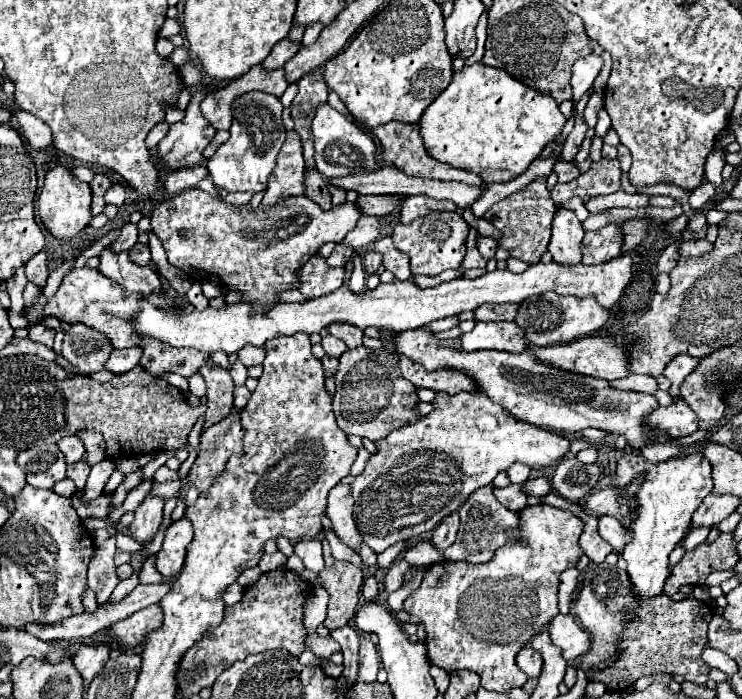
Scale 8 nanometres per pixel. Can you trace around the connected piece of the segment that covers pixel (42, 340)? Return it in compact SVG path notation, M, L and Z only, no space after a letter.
M43 322L31 324L31 326L29 326L29 338L31 338L33 342L39 342L39 344L45 344L45 346L53 348L55 330L53 330L53 328L47 328Z

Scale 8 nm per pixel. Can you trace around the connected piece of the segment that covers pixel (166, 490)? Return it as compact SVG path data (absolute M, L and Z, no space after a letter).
M167 478L167 480L153 480L151 482L151 496L161 496L161 500L169 500L175 496L175 492L179 490L179 480L175 478Z

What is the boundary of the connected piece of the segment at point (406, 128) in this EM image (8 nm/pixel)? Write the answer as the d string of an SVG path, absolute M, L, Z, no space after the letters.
M391 120L383 126L377 126L371 132L375 134L375 138L381 144L381 160L397 166L407 176L435 178L435 180L455 180L455 182L463 182L463 184L483 184L483 180L479 180L479 176L475 176L473 172L463 172L459 168L451 168L449 164L431 160L431 156L427 156L427 150L423 146L423 138L419 134L419 124L403 124L403 122Z

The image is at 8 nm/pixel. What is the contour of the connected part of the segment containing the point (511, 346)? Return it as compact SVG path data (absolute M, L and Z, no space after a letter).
M477 322L475 328L459 336L463 350L507 350L523 352L527 342L515 322Z

